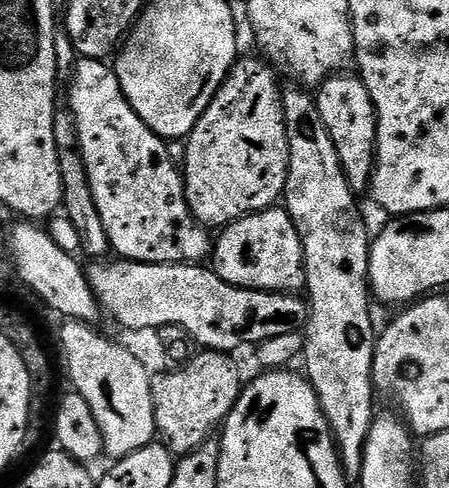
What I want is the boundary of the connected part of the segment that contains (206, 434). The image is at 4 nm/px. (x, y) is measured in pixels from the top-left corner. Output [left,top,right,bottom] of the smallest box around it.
[152,350,243,457]

